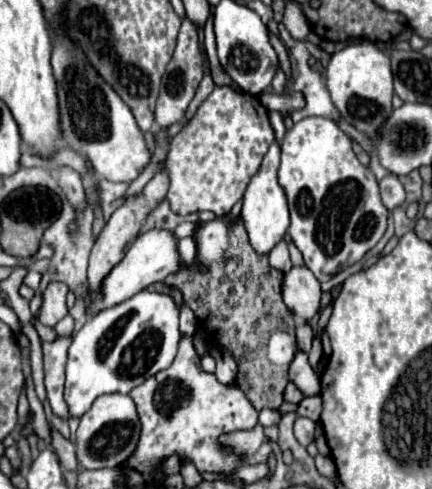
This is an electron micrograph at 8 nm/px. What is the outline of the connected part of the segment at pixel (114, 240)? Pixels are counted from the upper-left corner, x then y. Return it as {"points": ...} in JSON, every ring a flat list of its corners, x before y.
{"points":[[162,170,160,174,156,174,156,176,146,184,146,188,144,188,138,196,126,200,126,204,120,206,120,208,112,214,112,218,106,222,106,226,104,226,102,234,98,236,98,240,96,240,94,248,92,248,92,254,90,254,90,266,88,266,90,292,98,292,100,286,102,286,102,282,104,282,104,278,110,274,110,270,124,258,128,246,130,246,130,244,134,242,134,238,138,236,138,230,140,230,140,226,144,224,148,212,164,200,166,190,168,190,168,176,166,176,166,170]]}

